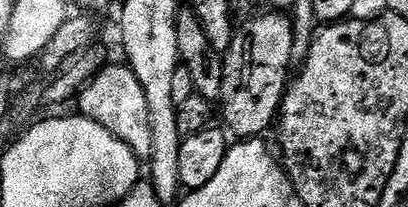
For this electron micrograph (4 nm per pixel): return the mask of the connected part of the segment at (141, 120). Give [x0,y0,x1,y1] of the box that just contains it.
[77,66,152,160]

